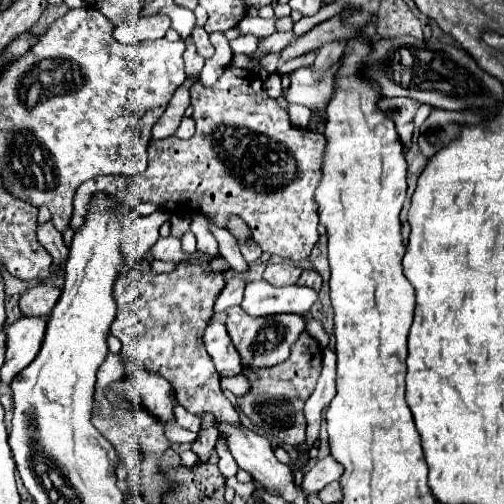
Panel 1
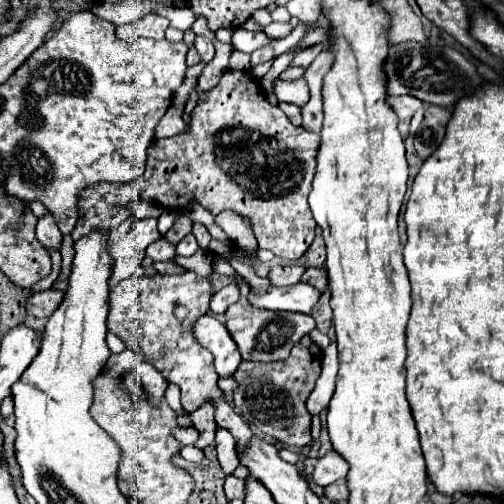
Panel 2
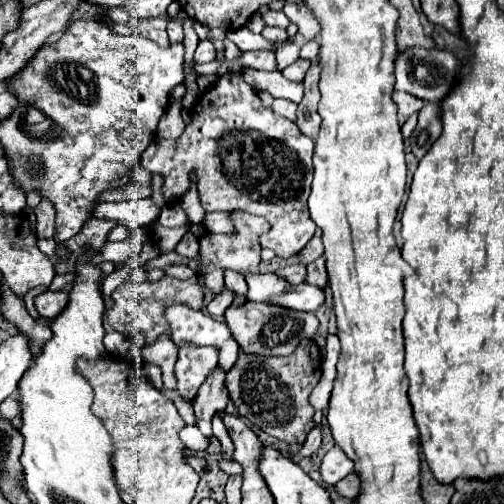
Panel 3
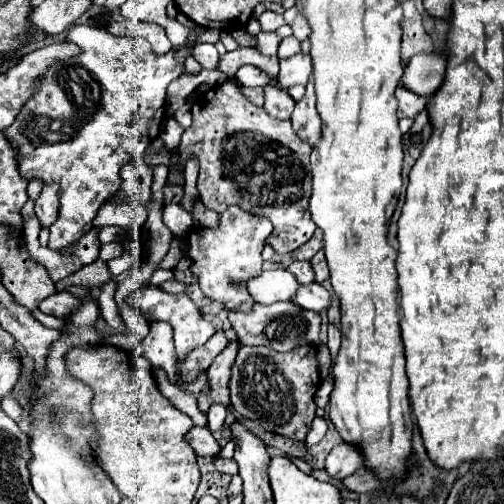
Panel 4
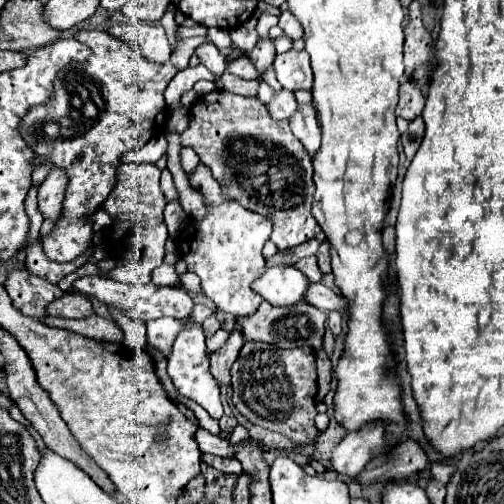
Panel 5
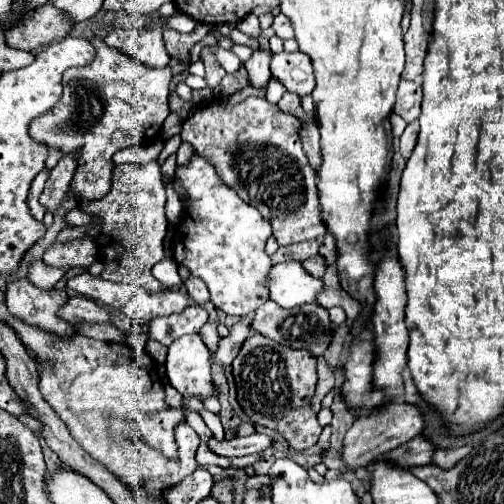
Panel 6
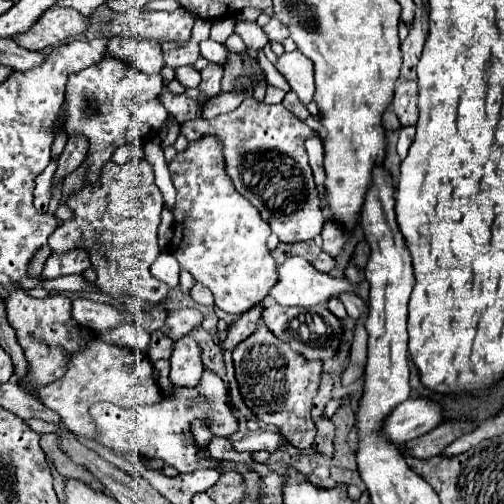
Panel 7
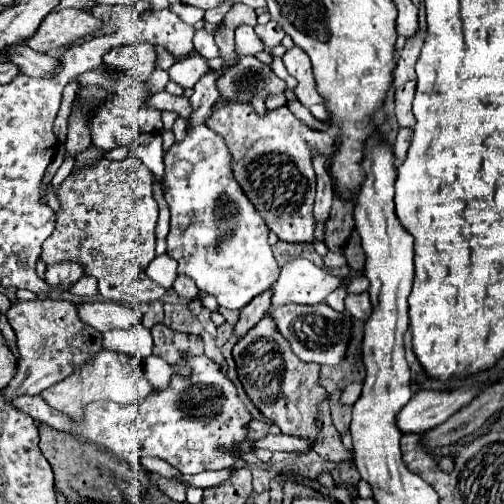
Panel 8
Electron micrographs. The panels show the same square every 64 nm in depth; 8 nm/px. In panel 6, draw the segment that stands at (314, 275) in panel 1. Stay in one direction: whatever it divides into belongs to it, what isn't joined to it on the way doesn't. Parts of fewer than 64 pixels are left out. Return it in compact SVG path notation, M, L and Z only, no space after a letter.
M326 234L326 236L324 236L322 246L320 246L320 252L318 252L318 254L322 254L322 258L326 260L326 266L330 266L330 264L334 264L334 262L336 262L336 244L334 244L334 240L332 240L332 236L330 236L330 234Z

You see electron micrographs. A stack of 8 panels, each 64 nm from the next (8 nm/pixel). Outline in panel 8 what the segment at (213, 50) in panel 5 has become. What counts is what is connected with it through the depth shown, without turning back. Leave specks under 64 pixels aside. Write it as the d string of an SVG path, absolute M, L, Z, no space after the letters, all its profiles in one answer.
M216 70L206 72L194 86L194 94L190 96L194 112L188 120L192 128L180 144L174 144L170 152L164 154L164 198L172 212L166 252L178 262L178 274L190 276L200 290L216 296L222 308L242 310L252 298L272 288L278 280L280 266L268 246L270 230L264 218L256 212L232 176L232 158L228 158L224 138L204 126L220 96L216 86L218 76Z

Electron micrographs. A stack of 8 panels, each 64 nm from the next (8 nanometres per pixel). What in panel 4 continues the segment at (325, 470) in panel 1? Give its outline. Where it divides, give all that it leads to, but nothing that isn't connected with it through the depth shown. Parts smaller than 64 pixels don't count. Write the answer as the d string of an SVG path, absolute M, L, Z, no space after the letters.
M344 442L330 450L326 464L324 464L326 474L334 480L342 480L342 478L354 474L358 468L362 468L362 460L360 460L356 448L352 448L350 444L344 444Z

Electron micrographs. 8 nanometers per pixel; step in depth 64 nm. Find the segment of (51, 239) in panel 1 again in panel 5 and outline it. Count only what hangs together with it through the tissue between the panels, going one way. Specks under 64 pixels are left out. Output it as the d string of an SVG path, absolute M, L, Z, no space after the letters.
M56 168L48 174L48 178L38 188L38 210L48 220L58 220L62 200L64 200L64 188L68 178L64 172L56 172Z

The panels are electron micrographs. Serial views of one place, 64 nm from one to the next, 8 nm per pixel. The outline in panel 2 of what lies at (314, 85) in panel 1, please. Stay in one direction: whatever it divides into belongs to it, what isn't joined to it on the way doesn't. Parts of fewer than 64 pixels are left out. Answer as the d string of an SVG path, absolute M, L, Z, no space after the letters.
M298 78L292 82L276 80L274 94L278 96L280 102L290 102L296 106L304 106L310 100L310 90L308 90L308 84L304 78Z

